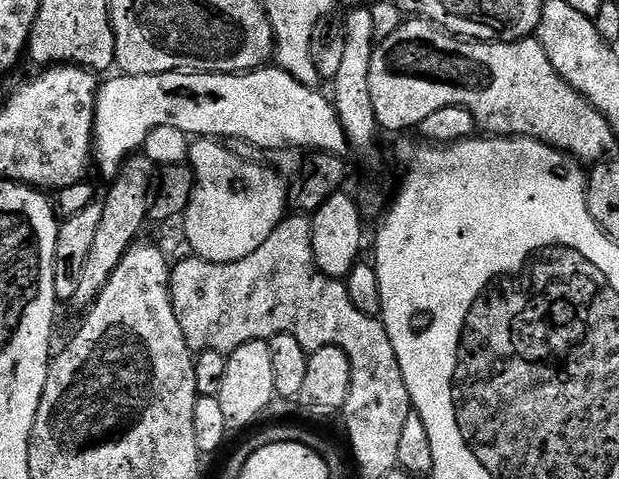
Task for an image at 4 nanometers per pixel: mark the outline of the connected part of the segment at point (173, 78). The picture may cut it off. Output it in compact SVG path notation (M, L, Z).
M278 67L253 69L249 73L154 73L153 75L137 75L136 77L128 77L126 75L118 76L113 78L112 81L104 80L102 82L99 90L99 101L95 104L95 143L93 146L93 157L97 162L97 169L99 165L100 171L108 179L114 178L118 174L123 162L128 157L138 154L142 150L149 131L153 131L157 127L177 127L195 139L232 139L234 141L247 141L250 145L255 145L259 148L260 151L267 151L267 149L287 149L292 145L295 149L311 149L310 151L322 151L324 153L343 155L349 149L347 136L341 127L341 119L337 115L332 98L330 96L322 97L322 92L319 89L310 89L305 83L301 83L296 77L289 75L284 69Z

